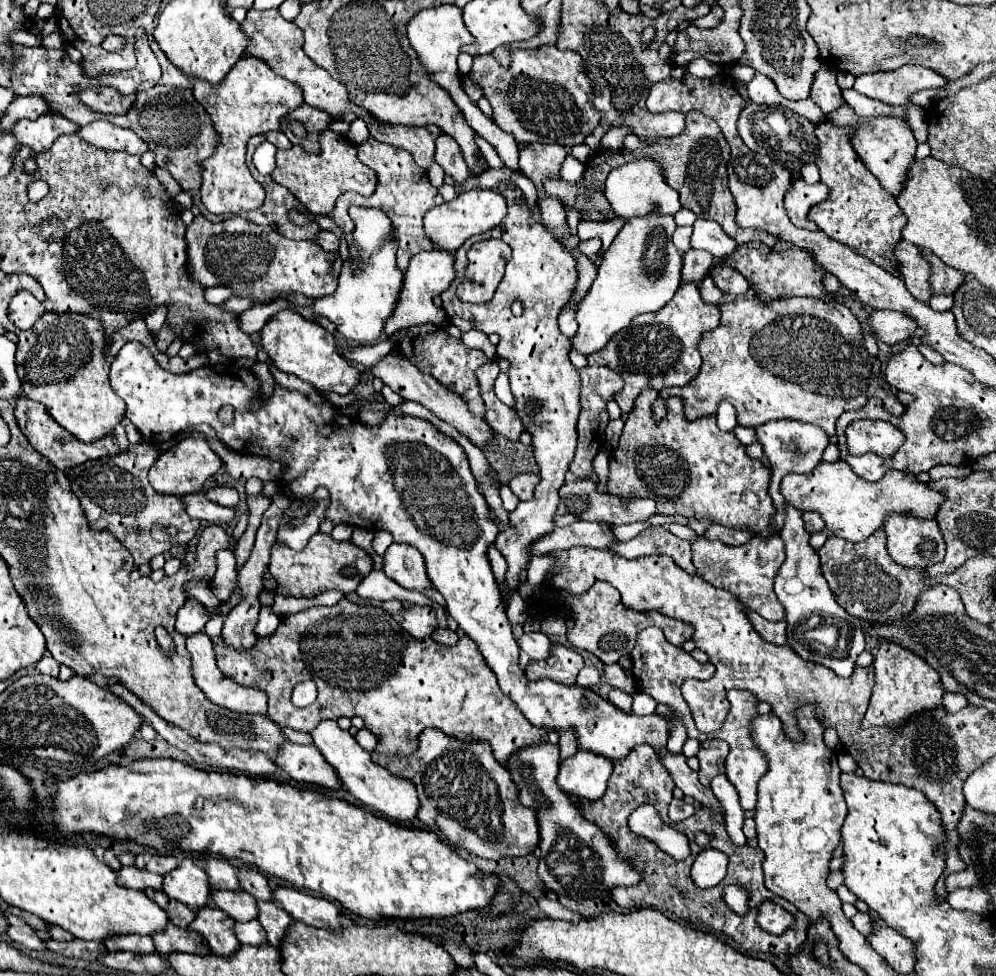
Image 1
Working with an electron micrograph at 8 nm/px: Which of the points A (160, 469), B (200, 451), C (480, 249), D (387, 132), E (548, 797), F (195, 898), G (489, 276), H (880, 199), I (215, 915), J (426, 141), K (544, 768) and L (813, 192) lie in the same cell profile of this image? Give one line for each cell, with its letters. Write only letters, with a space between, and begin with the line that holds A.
A B
C G
D J
E K
F
H
I
L

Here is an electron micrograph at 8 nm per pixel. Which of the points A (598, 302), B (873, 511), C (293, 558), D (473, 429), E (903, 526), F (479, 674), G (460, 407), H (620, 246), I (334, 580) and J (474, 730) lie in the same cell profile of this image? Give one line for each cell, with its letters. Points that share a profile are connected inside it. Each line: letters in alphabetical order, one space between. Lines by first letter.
A H
B
C I
D G
E
F J

